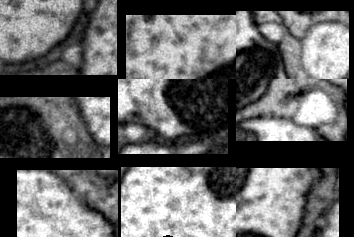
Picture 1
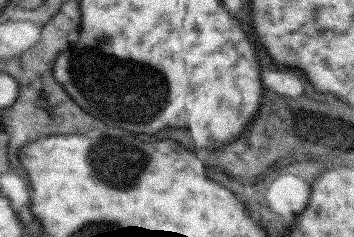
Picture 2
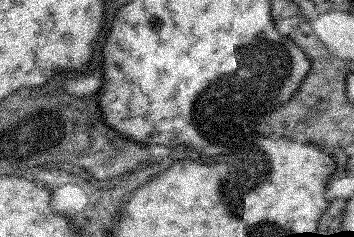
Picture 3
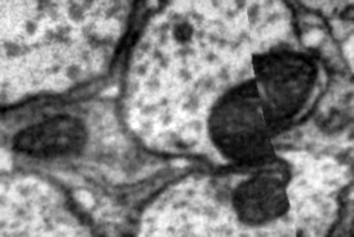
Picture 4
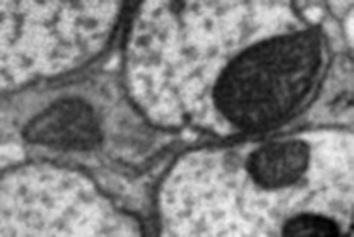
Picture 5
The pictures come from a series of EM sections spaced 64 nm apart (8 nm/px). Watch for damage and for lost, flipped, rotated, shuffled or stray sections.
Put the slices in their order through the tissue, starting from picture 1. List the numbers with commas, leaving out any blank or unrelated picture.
1, 5, 4, 3, 2

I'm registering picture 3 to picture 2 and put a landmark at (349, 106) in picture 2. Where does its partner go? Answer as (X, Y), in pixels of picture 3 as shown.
(3, 101)

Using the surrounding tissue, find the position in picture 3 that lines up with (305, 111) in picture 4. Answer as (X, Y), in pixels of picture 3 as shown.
(292, 100)

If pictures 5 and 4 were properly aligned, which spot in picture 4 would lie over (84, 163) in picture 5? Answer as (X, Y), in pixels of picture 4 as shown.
(73, 182)

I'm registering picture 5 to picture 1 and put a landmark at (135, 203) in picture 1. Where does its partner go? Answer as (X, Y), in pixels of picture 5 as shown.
(185, 197)

